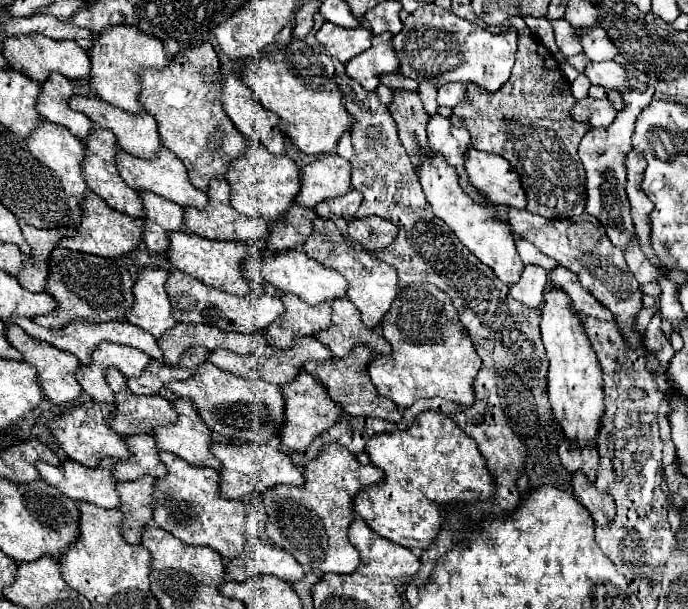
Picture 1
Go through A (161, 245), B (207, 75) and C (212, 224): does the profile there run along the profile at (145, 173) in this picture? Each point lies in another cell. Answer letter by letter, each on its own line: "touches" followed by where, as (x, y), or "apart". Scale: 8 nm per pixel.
A: touches (163, 197)
B: touches (186, 169)
C: touches (200, 208)

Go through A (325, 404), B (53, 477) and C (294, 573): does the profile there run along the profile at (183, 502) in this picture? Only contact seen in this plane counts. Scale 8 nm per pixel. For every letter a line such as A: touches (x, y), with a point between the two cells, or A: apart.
A: apart
B: apart
C: touches (244, 549)

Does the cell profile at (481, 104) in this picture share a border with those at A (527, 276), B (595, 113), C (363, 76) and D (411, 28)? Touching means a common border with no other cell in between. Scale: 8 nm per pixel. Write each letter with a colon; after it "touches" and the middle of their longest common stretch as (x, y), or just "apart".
A: apart
B: touches (576, 119)
C: apart
D: touches (498, 88)

